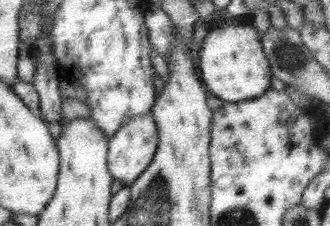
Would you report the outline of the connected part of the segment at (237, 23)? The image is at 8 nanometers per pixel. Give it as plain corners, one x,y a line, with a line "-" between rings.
226,16
224,26
208,31
199,51
199,70
201,71
201,78
206,86
205,88
207,88
215,98
220,98
224,100
225,103
254,99
271,89
272,72
265,52
263,52
261,35
255,27
251,24
247,24
247,22
240,17

